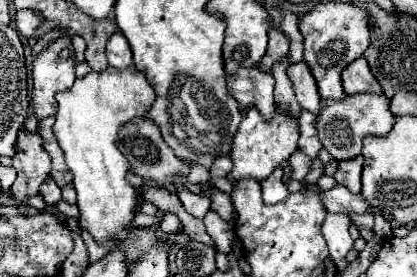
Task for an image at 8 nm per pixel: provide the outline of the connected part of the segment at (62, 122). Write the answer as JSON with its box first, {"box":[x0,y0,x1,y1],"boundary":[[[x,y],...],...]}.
{"box":[52,65,154,243],"boundary":[[[134,65],[124,71],[106,67],[100,73],[90,71],[86,77],[76,79],[68,91],[56,95],[56,101],[58,113],[52,129],[66,155],[66,165],[74,175],[80,227],[88,229],[100,243],[116,239],[118,233],[134,227],[134,211],[138,205],[136,189],[126,181],[126,173],[130,171],[128,161],[116,147],[118,131],[132,117],[146,115],[154,101],[154,89]]]}

